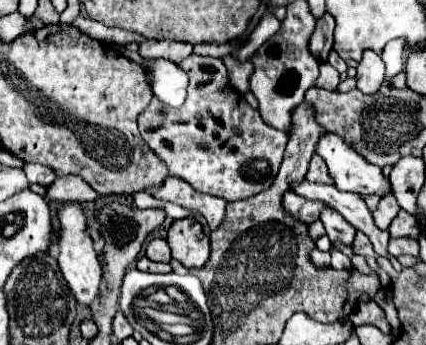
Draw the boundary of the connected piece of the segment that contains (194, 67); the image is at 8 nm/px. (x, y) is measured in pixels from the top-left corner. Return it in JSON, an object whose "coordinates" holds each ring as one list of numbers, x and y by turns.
{"coordinates":[[192,53,176,65,190,77,188,97,178,109,154,97,138,117,142,139,166,163,170,175,188,181,200,193,238,201,268,189,282,163,286,133,268,127,260,113,232,89,222,59]]}

